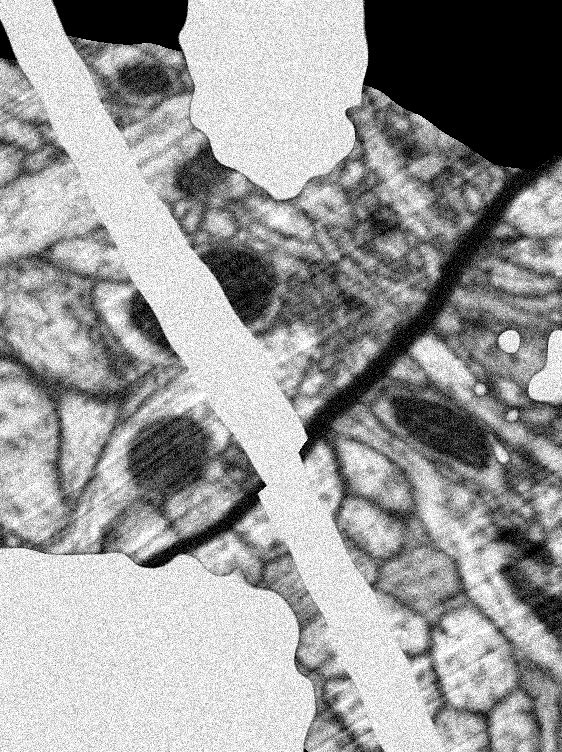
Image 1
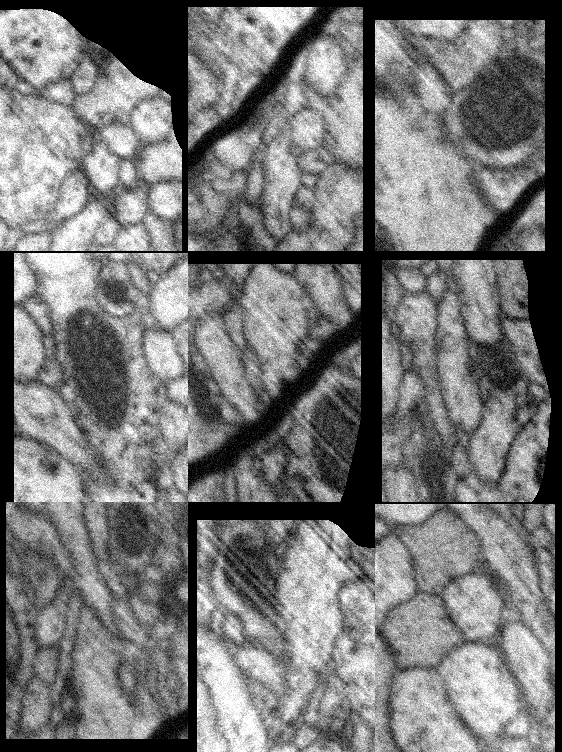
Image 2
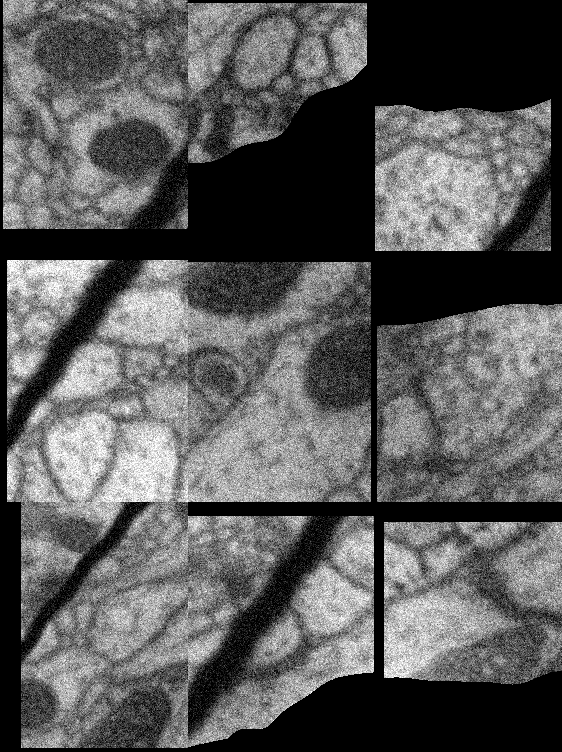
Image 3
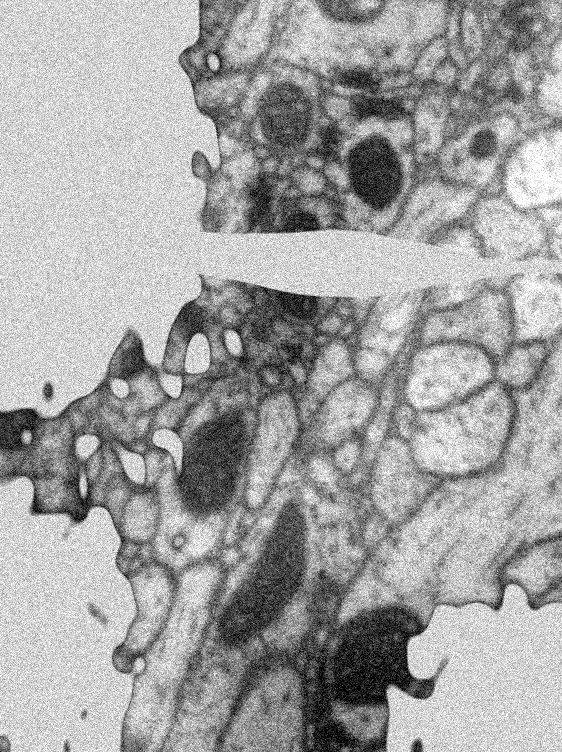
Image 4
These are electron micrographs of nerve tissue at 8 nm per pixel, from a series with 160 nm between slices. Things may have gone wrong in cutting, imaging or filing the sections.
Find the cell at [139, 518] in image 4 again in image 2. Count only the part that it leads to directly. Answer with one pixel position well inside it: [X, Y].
[309, 130]

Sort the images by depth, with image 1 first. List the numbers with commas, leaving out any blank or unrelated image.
1, 2, 3, 4

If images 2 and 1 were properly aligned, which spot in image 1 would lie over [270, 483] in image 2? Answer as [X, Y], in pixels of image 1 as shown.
[422, 135]

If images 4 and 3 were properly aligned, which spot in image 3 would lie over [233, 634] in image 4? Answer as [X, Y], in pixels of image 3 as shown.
[146, 721]

